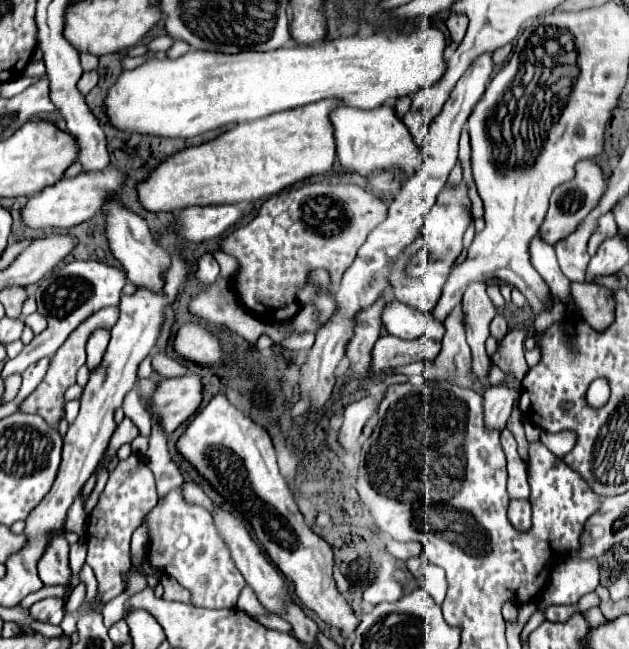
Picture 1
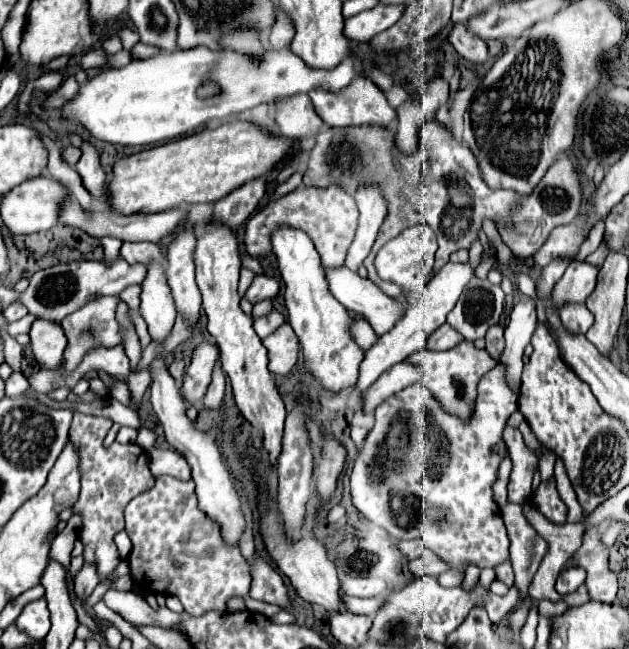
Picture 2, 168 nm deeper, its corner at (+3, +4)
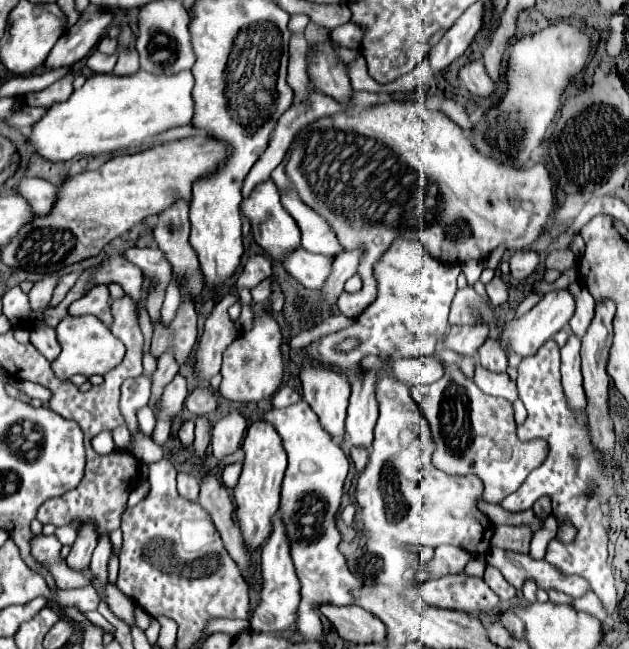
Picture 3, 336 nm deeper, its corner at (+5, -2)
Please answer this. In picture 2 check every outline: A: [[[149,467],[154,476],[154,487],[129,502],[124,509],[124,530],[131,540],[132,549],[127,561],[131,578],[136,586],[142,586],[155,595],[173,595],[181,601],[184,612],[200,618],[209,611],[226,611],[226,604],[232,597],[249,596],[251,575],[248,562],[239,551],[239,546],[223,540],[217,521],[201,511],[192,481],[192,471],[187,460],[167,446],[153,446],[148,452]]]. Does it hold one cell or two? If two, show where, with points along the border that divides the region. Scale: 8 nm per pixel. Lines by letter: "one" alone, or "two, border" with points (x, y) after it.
A: two, border (154, 478), (157, 475), (168, 474), (184, 481), (191, 480)

